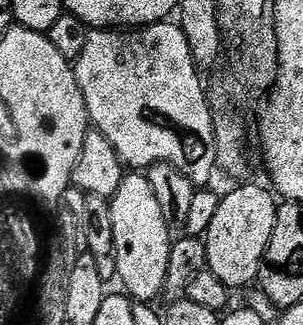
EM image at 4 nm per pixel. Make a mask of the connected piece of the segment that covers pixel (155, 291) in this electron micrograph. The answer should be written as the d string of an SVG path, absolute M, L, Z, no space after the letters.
M125 176L116 194L111 197L110 204L110 219L114 222L116 277L124 284L123 292L133 302L155 302L155 297L164 293L174 240L173 230L158 204L158 195L154 195L154 187L150 187L147 176Z

